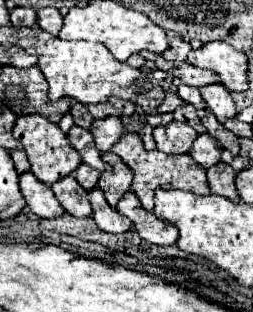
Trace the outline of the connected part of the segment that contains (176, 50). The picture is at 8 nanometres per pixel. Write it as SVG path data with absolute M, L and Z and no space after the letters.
M173 37L171 39L171 49L165 51L163 57L169 59L169 61L185 61L189 51L191 51L191 45L189 43L185 43L181 37Z

